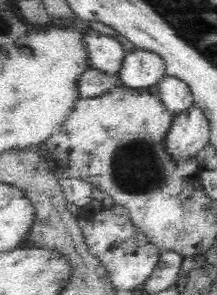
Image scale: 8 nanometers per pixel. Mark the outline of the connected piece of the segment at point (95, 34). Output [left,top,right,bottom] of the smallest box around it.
[84,22,126,74]

